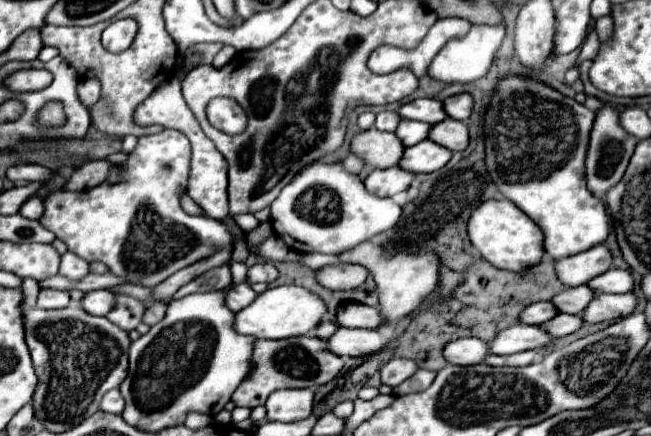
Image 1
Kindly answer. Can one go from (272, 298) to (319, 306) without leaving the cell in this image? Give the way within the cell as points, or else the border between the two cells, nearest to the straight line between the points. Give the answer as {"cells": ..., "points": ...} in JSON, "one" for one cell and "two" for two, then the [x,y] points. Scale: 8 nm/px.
{"cells":"one","points":[[296,304]]}

